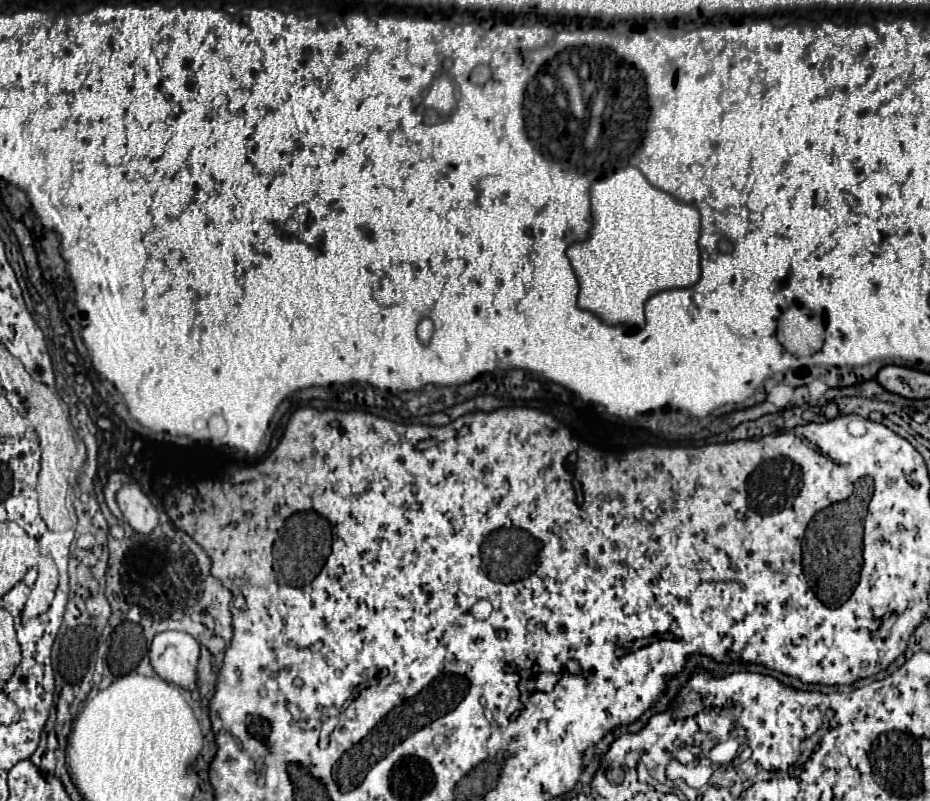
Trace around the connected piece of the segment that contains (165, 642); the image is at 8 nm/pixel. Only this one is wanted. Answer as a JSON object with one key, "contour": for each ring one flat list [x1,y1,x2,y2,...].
{"contour":[[160,632,150,644,150,664,160,678,194,690,200,644,186,632]]}

